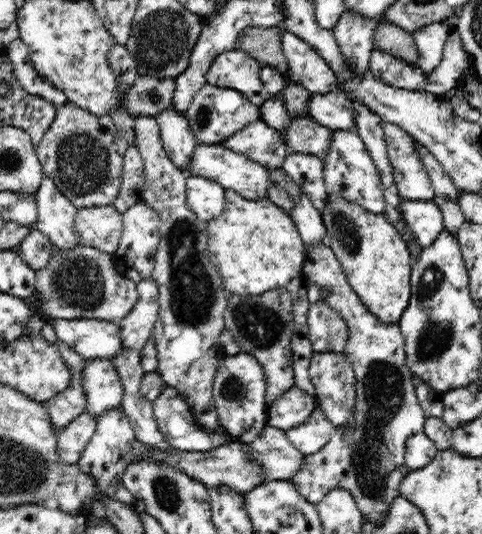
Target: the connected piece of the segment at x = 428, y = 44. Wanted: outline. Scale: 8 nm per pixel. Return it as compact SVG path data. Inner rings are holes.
M450 16L444 21L425 25L424 28L412 32L419 53L417 63L424 72L430 73L440 65L446 39L450 35L450 29L455 27L457 16Z

